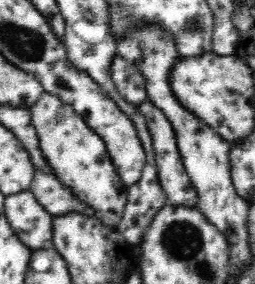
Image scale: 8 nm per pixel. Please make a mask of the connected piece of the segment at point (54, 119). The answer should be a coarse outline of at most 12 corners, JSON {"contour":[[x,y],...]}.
{"contour":[[58,95],[29,110],[58,178],[116,228],[129,187],[102,139]]}

